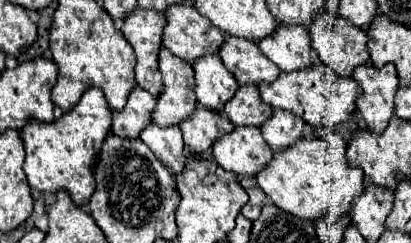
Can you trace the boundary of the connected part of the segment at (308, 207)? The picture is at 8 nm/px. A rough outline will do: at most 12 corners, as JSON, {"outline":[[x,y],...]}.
{"outline":[[302,138],[256,182],[312,222],[350,216],[364,172],[344,144]]}

